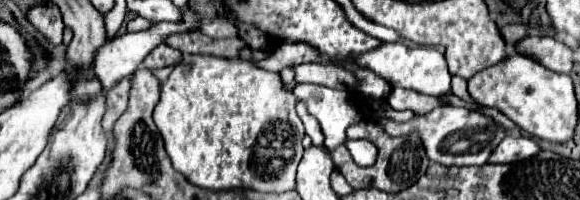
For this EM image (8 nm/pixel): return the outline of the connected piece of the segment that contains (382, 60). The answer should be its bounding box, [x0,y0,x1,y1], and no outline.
[356,42,450,96]

